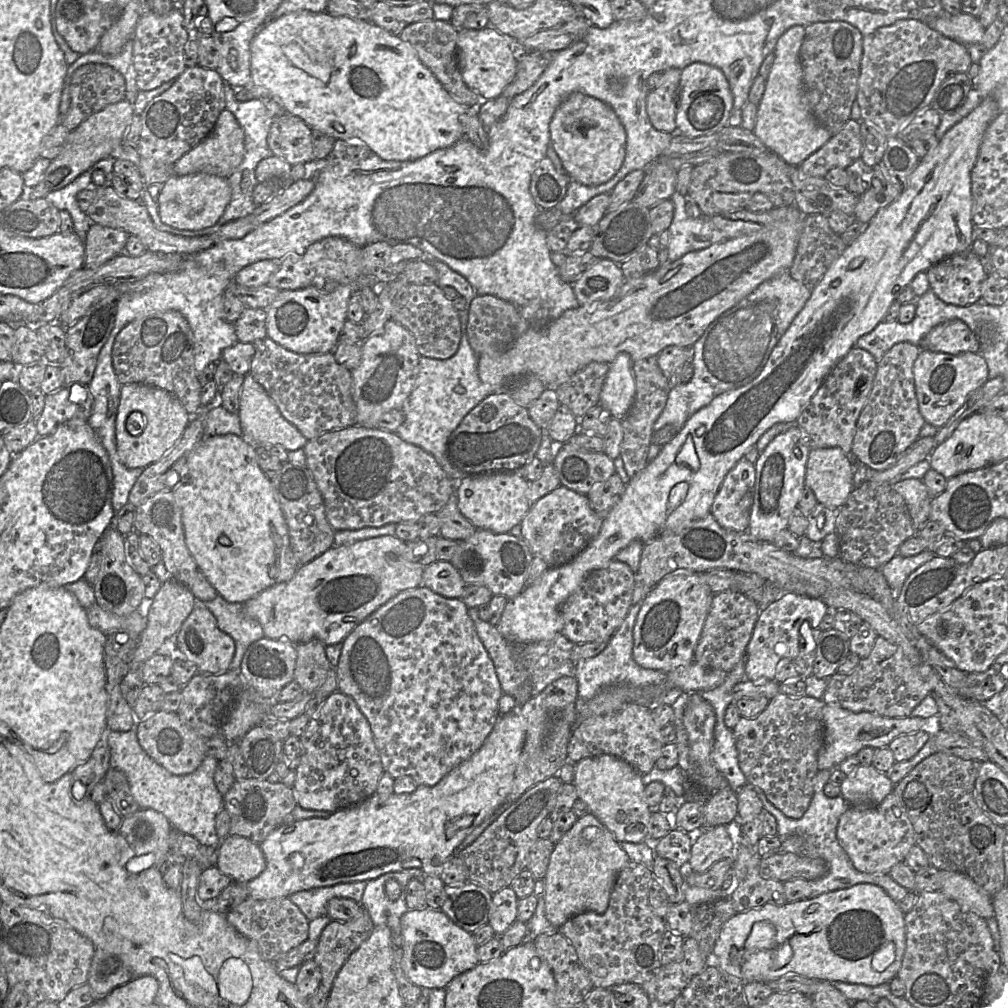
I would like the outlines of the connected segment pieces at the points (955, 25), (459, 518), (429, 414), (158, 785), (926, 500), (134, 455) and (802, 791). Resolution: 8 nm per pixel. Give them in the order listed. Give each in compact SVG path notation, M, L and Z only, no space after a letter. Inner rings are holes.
M963 12L958 15L943 13L928 20L926 24L945 37L962 44L980 43L986 30L978 17Z
M455 493L440 511L433 514L437 514L441 522L440 536L444 538L462 541L469 538L477 530L458 509Z
M468 313L457 314L461 322L462 337L456 354L446 360L420 356L414 387L401 409L405 419L397 428L396 434L405 442L431 454L448 477L459 482L462 479L460 473L452 467L446 457L447 440L463 418L493 391L478 375L477 355L467 336Z
M135 724L126 732L107 731L105 739L111 753L110 768L126 775L131 793L141 809L149 808L162 813L174 829L193 836L204 846L219 846L222 840L216 833L216 816L224 808L224 801L214 782L218 760L206 756L194 772L174 775L144 751L138 742L136 729Z
M904 479L892 483L892 488L903 497L917 532L929 520L932 496L922 479Z
M138 383L122 385L115 421L121 462L127 468L146 468L159 461L179 441L191 418L178 398L166 390Z
M779 692L770 699L768 706L755 718L740 717L732 729L738 750L739 767L749 785L762 789L768 799L787 817L799 819L808 809L814 793L814 778L819 771L817 758L824 742L822 699L810 696L791 697Z

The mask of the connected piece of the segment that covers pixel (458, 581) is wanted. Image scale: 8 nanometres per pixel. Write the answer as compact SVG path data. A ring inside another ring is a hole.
M437 560L424 568L422 586L447 598L461 598L467 584L450 561Z

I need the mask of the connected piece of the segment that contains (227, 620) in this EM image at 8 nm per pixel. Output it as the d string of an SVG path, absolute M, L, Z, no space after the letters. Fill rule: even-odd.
M219 594L212 601L201 604L213 614L218 628L233 638L235 653L230 670L240 671L241 661L247 648L264 637L262 626L245 614L243 604L229 603Z

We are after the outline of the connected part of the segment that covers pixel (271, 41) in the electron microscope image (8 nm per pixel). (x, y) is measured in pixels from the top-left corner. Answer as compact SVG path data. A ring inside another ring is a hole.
M299 10L285 14L273 21L266 21L256 33L250 44L250 75L245 87L232 87L237 101L244 102L251 99L274 99L285 113L300 117L312 130L318 130L353 145L363 144L372 154L385 161L413 161L428 154L451 147L464 138L460 117L468 111L468 106L458 103L440 84L430 70L420 61L415 49L399 36L393 35L370 21L350 18L349 16L332 16L327 11L313 13Z

